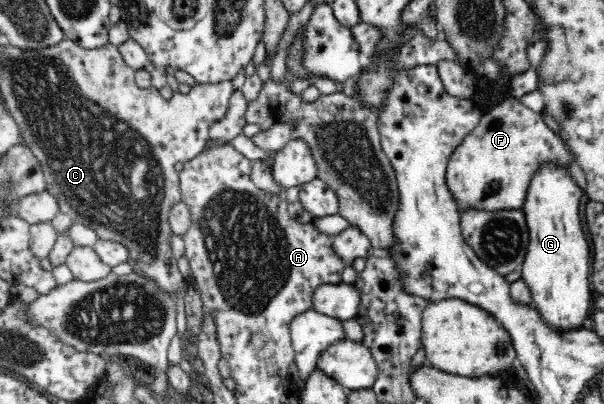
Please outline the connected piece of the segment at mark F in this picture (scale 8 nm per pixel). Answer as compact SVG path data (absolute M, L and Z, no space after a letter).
M516 97L485 113L476 128L452 152L446 170L446 185L456 199L460 214L468 209L502 211L523 208L534 172L542 162L553 160L567 166L569 145L546 125L541 113L523 106Z

